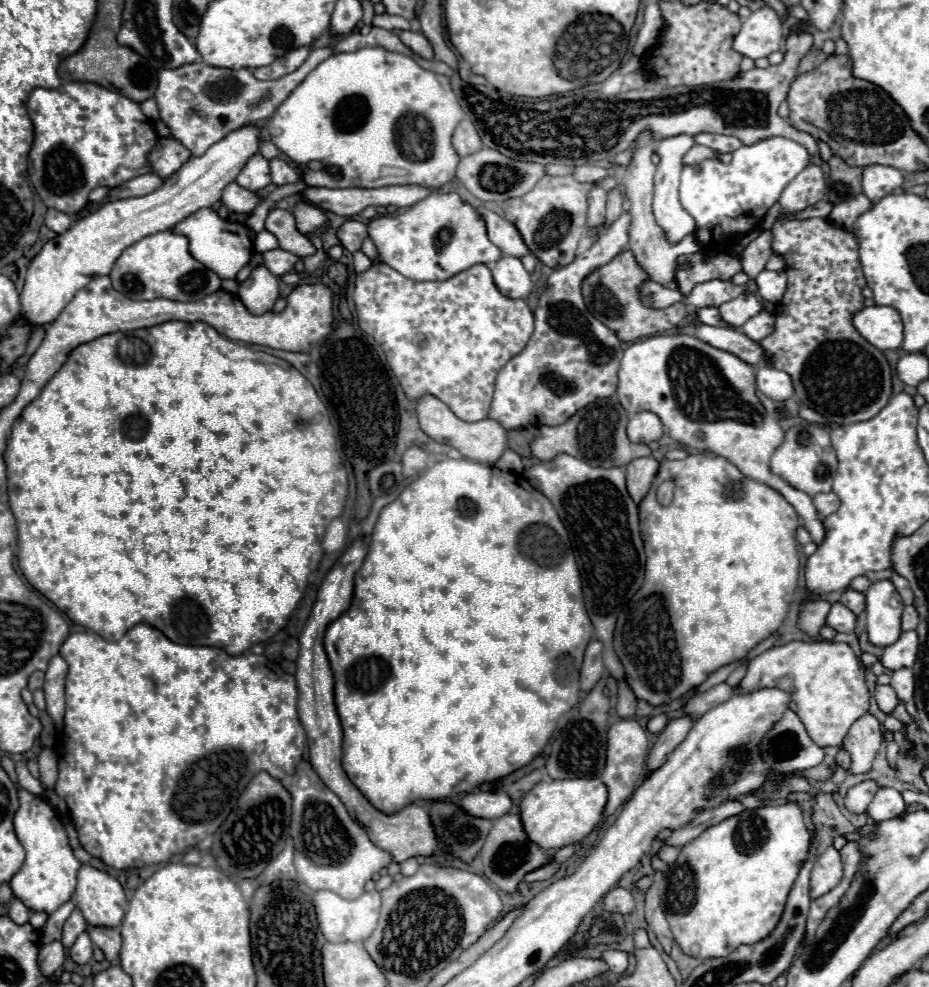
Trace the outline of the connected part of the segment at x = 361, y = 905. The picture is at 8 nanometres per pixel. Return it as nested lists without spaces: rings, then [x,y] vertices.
[[[318,890],[312,896],[312,904],[314,904],[322,934],[328,942],[348,942],[348,940],[350,942],[362,942],[376,928],[378,912],[380,912],[380,894],[376,890],[372,890],[372,892],[364,892],[356,900],[344,900],[330,890]]]

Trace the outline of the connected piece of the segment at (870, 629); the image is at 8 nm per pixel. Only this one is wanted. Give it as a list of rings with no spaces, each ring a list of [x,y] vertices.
[[[890,580],[874,582],[866,590],[866,634],[874,646],[890,646],[900,634],[902,598]]]

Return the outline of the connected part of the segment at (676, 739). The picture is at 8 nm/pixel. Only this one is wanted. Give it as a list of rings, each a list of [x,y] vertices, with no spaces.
[[[682,716],[682,718],[676,718],[676,720],[670,720],[668,726],[660,732],[656,744],[652,746],[650,754],[648,754],[648,774],[652,774],[654,770],[658,770],[664,762],[666,762],[666,756],[686,738],[686,734],[690,732],[694,720],[688,718],[688,716]]]

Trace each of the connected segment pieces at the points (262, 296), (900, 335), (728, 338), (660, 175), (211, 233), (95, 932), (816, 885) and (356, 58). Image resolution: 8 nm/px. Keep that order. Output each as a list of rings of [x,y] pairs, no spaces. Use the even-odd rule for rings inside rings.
[[[254,266],[248,280],[240,284],[238,298],[252,314],[266,314],[274,308],[278,300],[278,278],[264,266]]]
[[[870,306],[854,314],[854,328],[878,350],[898,350],[904,340],[904,324],[896,308]]]
[[[694,322],[694,328],[696,328],[696,336],[700,340],[708,342],[714,348],[720,348],[720,350],[726,350],[726,352],[738,356],[740,360],[744,360],[752,366],[762,360],[762,348],[758,348],[758,344],[740,330],[714,328],[714,326],[708,326],[702,322]]]
[[[672,136],[666,140],[660,140],[656,146],[656,152],[660,156],[660,164],[656,168],[656,178],[654,178],[654,202],[652,202],[652,212],[654,218],[658,222],[658,226],[664,230],[666,240],[676,244],[680,242],[684,236],[694,232],[694,220],[690,220],[690,214],[680,206],[678,200],[678,186],[680,186],[680,172],[684,168],[682,164],[682,156],[694,146],[694,138],[692,136]]]
[[[200,208],[198,212],[190,214],[186,220],[182,220],[182,224],[174,226],[174,232],[188,236],[190,254],[206,268],[216,272],[222,280],[236,278],[240,268],[244,268],[252,258],[252,240],[250,240],[248,228],[238,222],[222,220],[212,208]]]
[[[88,926],[86,930],[88,930],[92,942],[102,948],[106,960],[112,962],[120,954],[120,944],[122,944],[120,930],[116,930],[116,928],[102,928],[102,926]]]
[[[830,846],[824,854],[814,860],[810,876],[810,898],[816,900],[830,892],[842,880],[842,860],[840,852]]]
[[[360,48],[356,52],[344,52],[344,54],[336,54],[330,56],[328,60],[324,60],[322,64],[318,64],[308,76],[306,80],[276,108],[276,112],[272,114],[272,118],[266,124],[266,134],[268,138],[294,162],[298,162],[300,166],[304,166],[304,182],[310,186],[322,186],[322,188],[382,188],[382,186],[394,186],[394,184],[422,184],[422,186],[430,186],[430,188],[440,188],[446,182],[450,182],[454,178],[456,166],[460,162],[460,156],[456,154],[454,146],[452,146],[452,132],[456,128],[456,124],[464,118],[464,112],[450,88],[450,80],[444,74],[436,74],[430,70],[424,70],[422,66],[418,66],[410,56],[402,56],[396,52],[388,52],[384,48]],[[318,160],[322,164],[330,164],[330,166],[338,166],[342,170],[342,178],[336,180],[332,174],[320,170],[314,172],[310,168],[306,168],[308,162]]]

